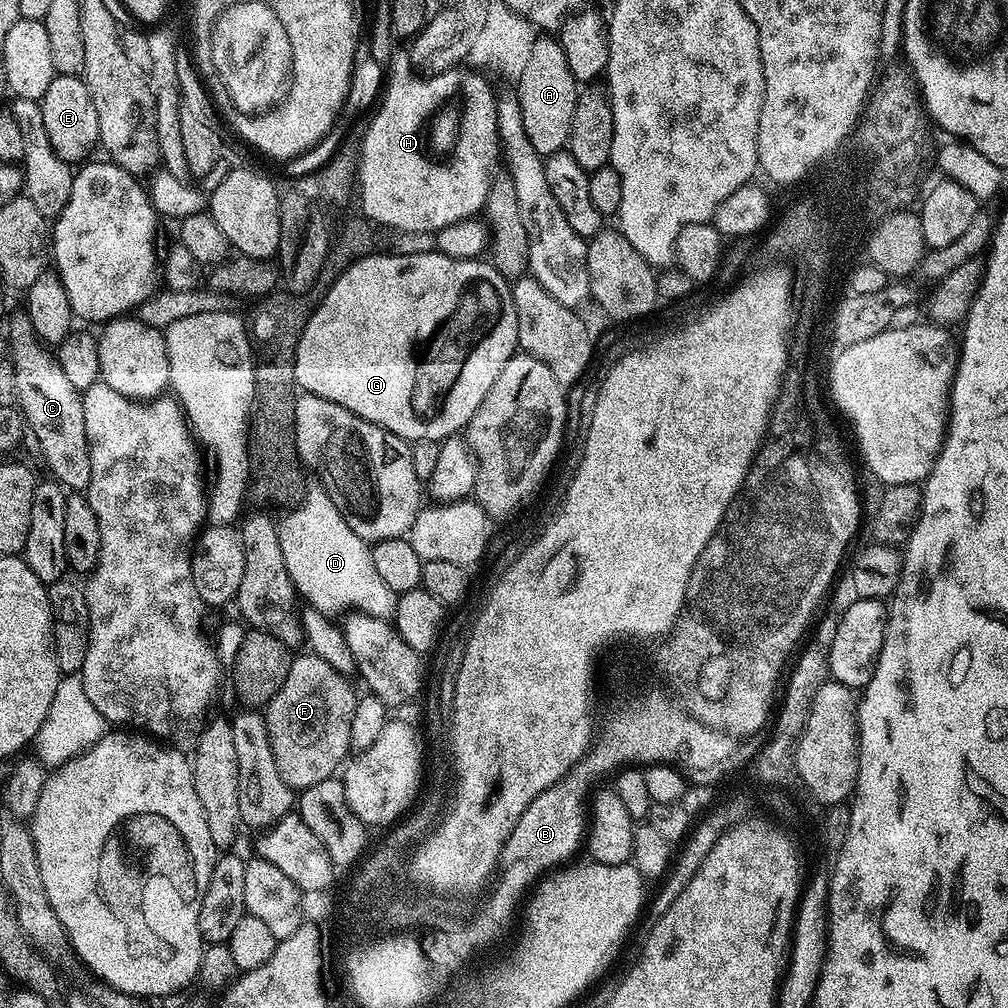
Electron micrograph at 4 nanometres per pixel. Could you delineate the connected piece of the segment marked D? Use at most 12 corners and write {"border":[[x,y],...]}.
{"border":[[323,486],[279,517],[292,585],[319,612],[396,615],[369,541]]}

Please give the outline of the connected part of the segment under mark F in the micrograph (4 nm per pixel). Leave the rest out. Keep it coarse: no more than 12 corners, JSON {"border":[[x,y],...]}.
{"border":[[291,657],[263,713],[293,790],[333,779],[358,692],[330,662]]}

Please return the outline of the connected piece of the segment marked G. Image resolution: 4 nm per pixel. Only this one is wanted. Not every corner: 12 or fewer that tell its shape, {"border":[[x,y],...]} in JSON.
{"border":[[369,254],[297,389],[409,442],[463,433],[518,350],[509,277]]}

